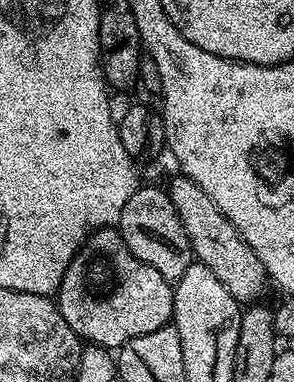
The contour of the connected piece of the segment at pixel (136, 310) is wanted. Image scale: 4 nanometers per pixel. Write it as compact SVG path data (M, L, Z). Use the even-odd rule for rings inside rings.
M108 227L90 234L80 245L63 278L57 282L57 304L65 323L69 323L79 338L92 345L102 345L108 351L115 351L129 339L137 339L137 335L149 335L149 331L157 331L157 327L169 324L175 312L175 290L172 282L161 275L161 271L149 267L149 263L141 263L141 259L129 251L118 228Z

